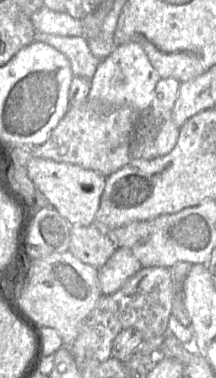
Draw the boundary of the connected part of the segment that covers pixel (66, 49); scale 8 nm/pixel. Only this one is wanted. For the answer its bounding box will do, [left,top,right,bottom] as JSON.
[35,31,102,80]

